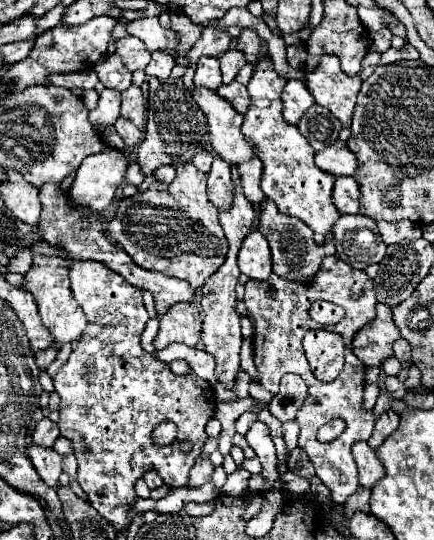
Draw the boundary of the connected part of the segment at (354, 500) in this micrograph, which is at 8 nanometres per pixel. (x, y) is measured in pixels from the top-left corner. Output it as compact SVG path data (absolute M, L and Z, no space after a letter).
M359 487L359 489L345 501L345 517L351 519L351 517L355 515L355 511L371 513L371 509L369 509L369 497L371 497L371 489Z

